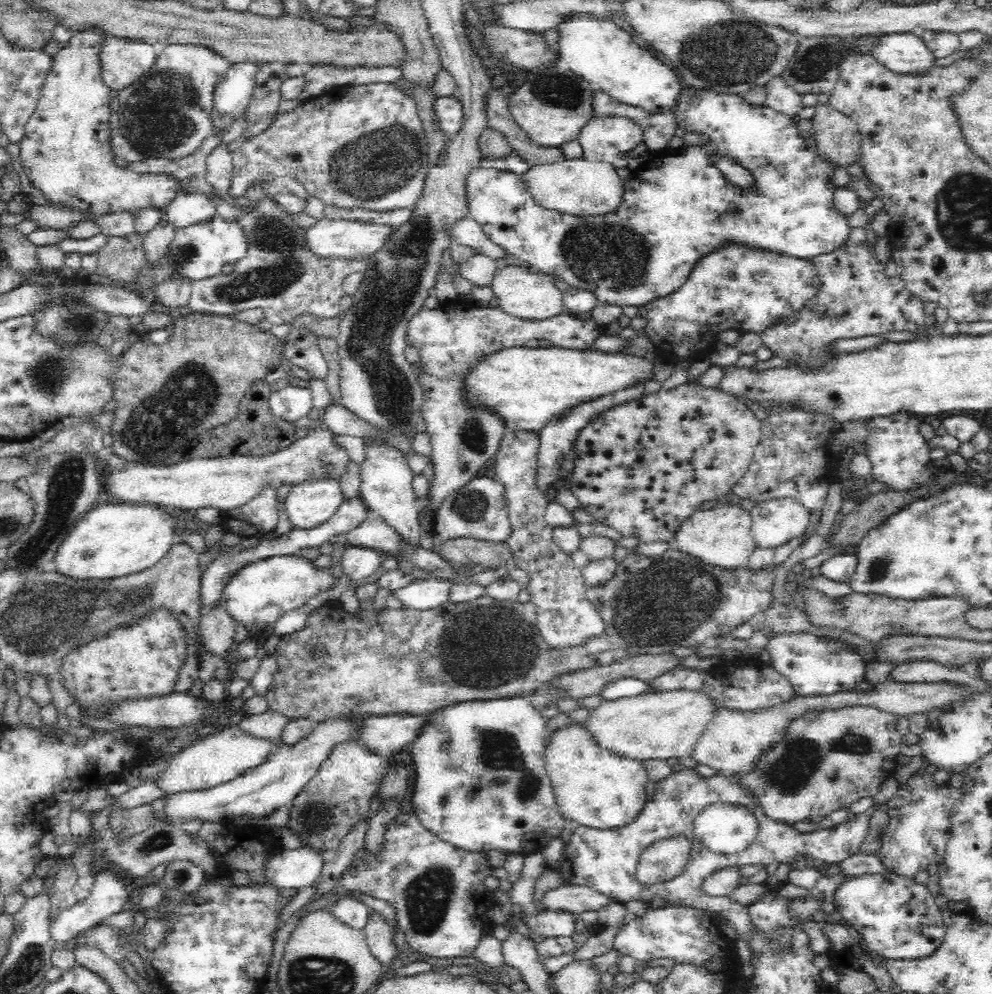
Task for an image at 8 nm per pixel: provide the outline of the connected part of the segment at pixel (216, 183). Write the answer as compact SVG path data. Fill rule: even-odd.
M219 144L207 156L205 174L208 184L214 186L216 192L229 198L230 184L232 184L233 158L227 145Z

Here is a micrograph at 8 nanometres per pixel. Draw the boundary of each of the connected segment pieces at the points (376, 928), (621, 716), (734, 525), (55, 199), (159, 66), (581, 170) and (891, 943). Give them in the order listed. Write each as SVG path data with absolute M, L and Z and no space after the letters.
M380 914L369 916L366 926L362 928L365 932L370 954L386 969L394 960L398 960L400 949L394 944L391 929Z
M648 691L630 698L602 701L598 707L591 709L581 727L589 732L595 746L607 748L622 758L655 763L658 759L666 761L689 756L703 726L715 710L711 700L699 692Z
M723 504L708 508L698 509L686 520L679 524L671 543L673 548L686 554L695 556L704 564L719 567L724 570L736 570L745 567L750 553L756 548L751 532L751 514L749 510L734 505Z
M102 27L74 30L70 40L61 44L60 50L51 56L50 70L42 85L41 99L38 100L34 114L26 122L25 136L19 143L20 163L32 185L52 204L60 204L64 208L75 208L99 215L122 211L134 213L146 207L161 209L170 204L177 195L179 182L172 175L166 175L162 179L159 175L137 174L129 168L120 167L115 163L107 141L111 129L109 117L113 93L102 78L100 52L109 35Z
M170 44L157 55L152 68L143 74L134 84L115 93L119 100L119 130L131 146L141 154L141 158L166 158L178 160L184 158L202 144L205 138L213 134L214 122L211 119L215 90L224 80L231 64L219 54L193 44Z
M584 158L564 159L562 162L530 167L522 174L532 197L550 210L557 210L570 216L606 216L618 212L624 202L624 181L618 176L618 170L613 164L595 163Z
M895 872L852 876L838 888L833 904L836 908L835 918L844 918L846 922L850 922L861 934L861 943L873 955L884 959L917 961L928 958L940 948L947 931L941 909L936 905L935 898L926 885L917 883L914 878L898 876Z

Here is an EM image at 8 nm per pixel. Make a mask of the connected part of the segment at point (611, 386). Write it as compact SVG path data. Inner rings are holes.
M520 346L498 352L479 363L468 377L466 399L490 405L507 421L508 430L540 432L550 420L578 404L610 396L614 392L646 384L656 378L650 357L634 354L574 351L562 348Z

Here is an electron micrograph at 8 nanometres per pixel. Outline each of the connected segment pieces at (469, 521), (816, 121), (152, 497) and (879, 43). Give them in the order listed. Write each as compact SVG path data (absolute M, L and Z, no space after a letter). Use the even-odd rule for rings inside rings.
M480 474L468 484L454 489L442 499L433 515L431 524L433 534L442 541L463 536L474 537L491 543L506 543L512 534L512 523L508 516L504 485L496 478Z
M821 102L815 105L814 116L811 119L812 129L810 133L814 134L816 151L835 165L847 167L850 164L855 164L859 155L859 130L853 120L829 104Z
M325 427L311 428L310 434L297 440L276 454L264 456L228 456L218 460L186 460L178 464L158 466L142 461L126 461L118 470L110 469L106 478L101 477L106 492L120 502L137 505L158 505L175 509L198 510L214 507L222 512L244 506L263 486L280 484L294 486L303 480L316 477L334 477L338 479L343 473L346 461L350 459L344 447L339 446L335 434Z
M915 32L881 35L869 52L882 66L897 73L923 73L936 62Z

